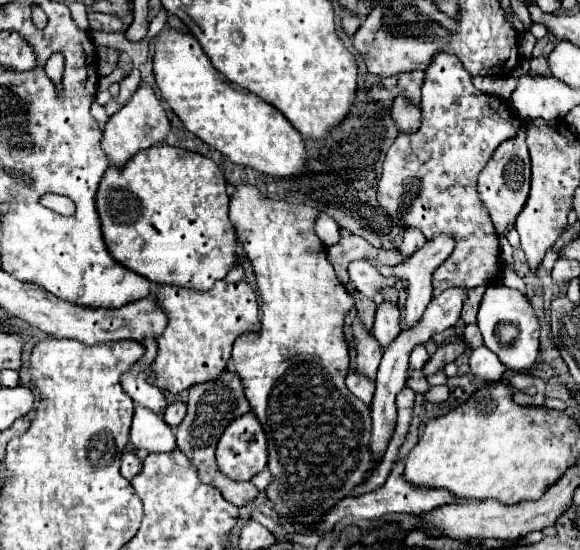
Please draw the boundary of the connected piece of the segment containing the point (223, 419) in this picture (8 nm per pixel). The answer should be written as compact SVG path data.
M225 369L219 377L215 377L211 381L205 381L205 383L197 383L189 389L187 415L185 415L183 423L175 429L177 447L195 465L195 469L199 471L199 479L203 483L209 483L209 485L217 487L223 493L223 497L237 507L245 507L245 505L253 503L259 495L259 489L251 481L227 481L227 477L223 477L219 473L217 465L215 465L215 447L217 447L217 441L223 435L225 427L229 425L229 419L235 421L237 417L241 417L249 411L251 411L251 405L245 397L241 377L235 371Z

